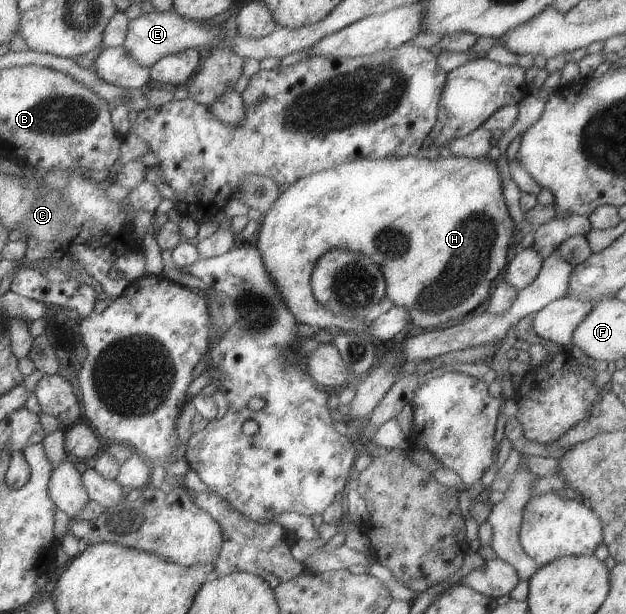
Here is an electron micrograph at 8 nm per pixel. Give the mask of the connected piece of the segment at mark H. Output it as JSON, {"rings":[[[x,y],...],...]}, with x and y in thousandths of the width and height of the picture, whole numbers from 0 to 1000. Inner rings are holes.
{"rings":[[[673,252],[594,261],[580,256],[546,265],[538,275],[482,288],[452,311],[415,358],[411,406],[439,471],[468,516],[478,528],[487,526],[505,537],[542,533],[564,541],[585,539],[591,524],[538,513],[497,477],[500,435],[526,409],[558,406],[602,428],[615,451],[617,482],[628,497],[647,500],[653,507],[653,526],[663,533],[688,536],[738,518],[780,490],[784,458],[797,451],[818,415],[813,402],[824,368],[807,332],[791,261],[740,254],[685,259]]]}

